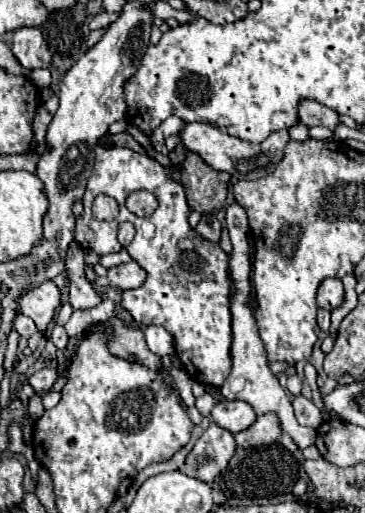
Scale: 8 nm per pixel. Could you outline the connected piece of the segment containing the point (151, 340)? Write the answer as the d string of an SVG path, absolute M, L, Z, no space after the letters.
M149 326L145 330L145 340L147 340L149 350L159 356L171 356L175 352L173 338L163 326Z

